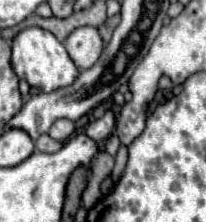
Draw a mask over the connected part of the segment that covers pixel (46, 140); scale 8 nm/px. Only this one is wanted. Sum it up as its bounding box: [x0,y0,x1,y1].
[35,134,61,154]

